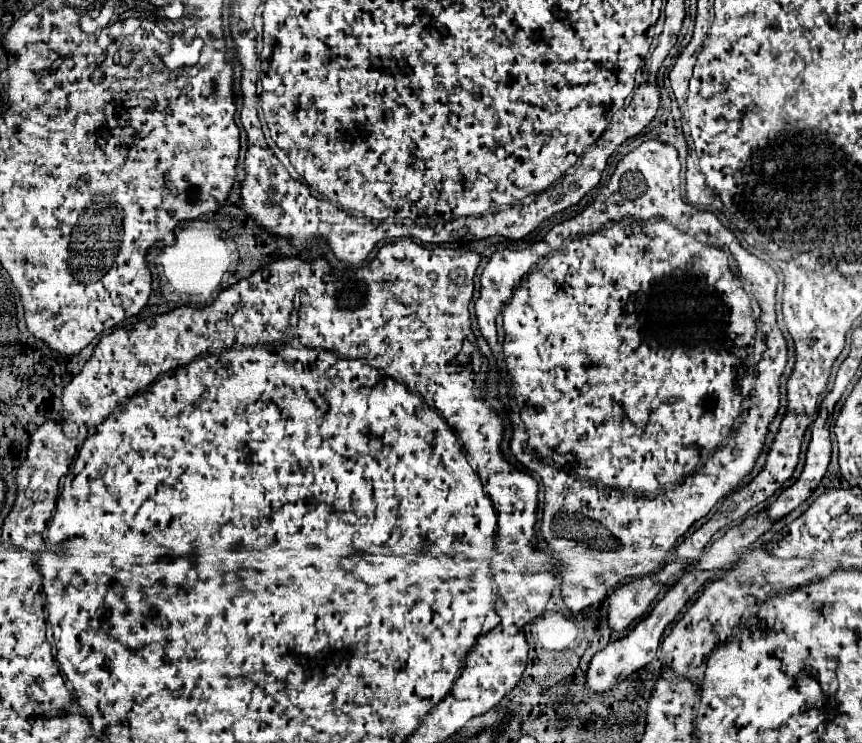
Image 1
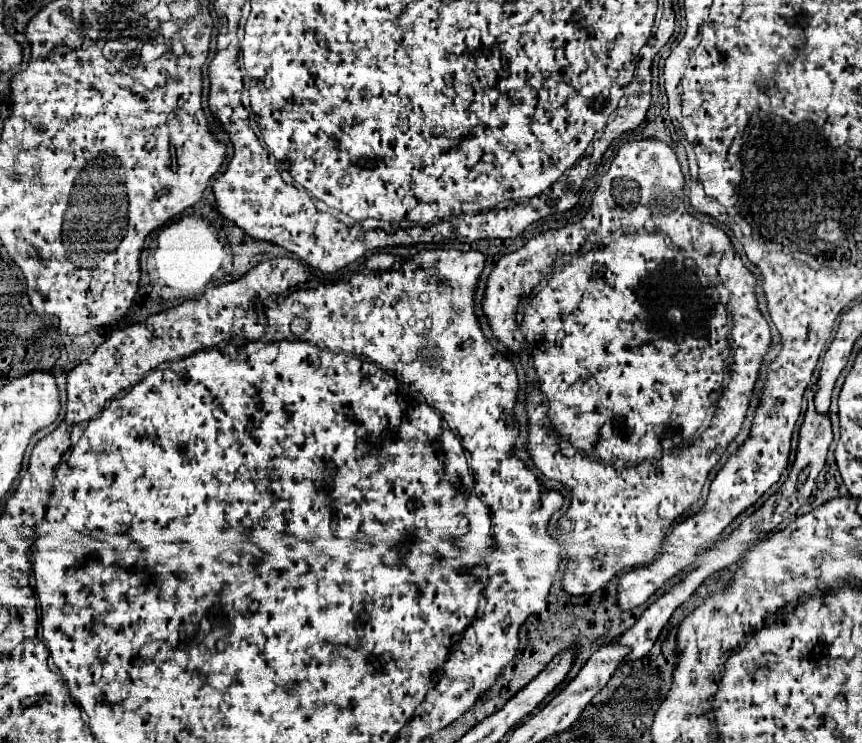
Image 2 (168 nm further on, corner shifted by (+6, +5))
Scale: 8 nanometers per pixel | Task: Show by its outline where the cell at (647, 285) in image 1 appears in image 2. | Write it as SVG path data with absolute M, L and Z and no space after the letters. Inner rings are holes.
M636 140L636 142L626 142L626 144L624 144L624 146L622 146L622 148L620 148L620 150L618 150L618 154L616 154L616 158L614 158L614 160L612 160L612 166L610 166L610 170L608 170L608 174L606 174L606 176L602 176L602 180L600 180L600 186L598 186L598 190L596 190L596 192L594 192L594 200L592 200L592 206L590 206L590 210L588 210L588 214L586 214L586 218L584 218L584 220L582 220L582 222L578 222L578 224L572 224L572 226L566 226L566 228L562 228L562 230L550 230L550 232L546 232L546 234L540 234L540 236L536 236L536 238L532 238L532 240L528 240L528 242L526 242L526 244L524 244L524 246L522 246L522 248L520 248L520 250L516 250L516 252L512 252L512 254L506 254L506 256L502 256L502 258L500 258L500 260L498 260L498 262L496 262L496 264L494 264L494 268L492 268L492 274L490 274L490 278L488 278L488 286L486 286L486 300L484 300L484 312L486 312L486 314L488 314L488 320L490 320L490 326L492 326L492 330L494 330L494 334L496 334L496 336L498 336L498 340L500 340L500 342L502 342L502 344L504 344L504 346L508 346L508 348L512 348L512 350L518 350L518 352L520 352L520 354L524 354L524 336L522 336L522 332L518 332L518 322L516 322L516 314L518 314L518 310L516 310L516 308L518 308L518 306L520 306L520 302L522 302L522 298L524 298L524 296L530 296L530 294L531 294L531 293L532 293L532 291L533 291L533 288L535 288L535 287L537 287L537 286L538 286L538 285L539 285L539 284L540 284L540 282L542 282L542 280L544 280L544 278L548 278L548 277L549 277L549 276L550 276L550 280L548 280L548 284L546 284L546 286L544 286L544 288L542 288L542 290L540 290L540 292L538 292L538 294L536 294L536 296L534 296L534 298L532 298L532 302L530 302L530 304L528 304L528 308L526 308L526 314L524 314L524 322L522 322L522 326L520 326L520 330L522 330L522 332L526 332L526 344L528 344L528 348L530 348L530 350L532 350L532 360L534 360L534 366L536 366L536 374L538 374L538 390L542 390L542 392L544 392L544 394L546 394L546 400L548 400L548 402L550 402L550 412L548 412L548 416L550 416L550 422L548 422L548 418L546 418L546 412L544 412L544 410L546 410L546 406L544 406L544 404L545 404L545 403L540 403L540 402L544 402L544 401L545 401L545 397L544 397L544 395L543 395L543 394L542 394L542 393L541 393L541 392L539 392L539 391L538 391L538 390L537 390L537 389L536 389L536 388L535 388L535 387L534 387L534 385L535 385L535 380L536 380L536 377L535 377L535 373L534 373L534 367L533 367L533 366L528 366L528 370L527 370L527 369L525 369L525 373L526 373L526 376L527 376L527 379L528 379L528 386L529 386L529 385L530 385L530 386L531 386L531 387L532 387L532 389L533 389L533 390L530 390L530 393L529 393L529 395L528 395L528 407L527 407L527 414L528 414L528 417L529 417L529 422L528 422L528 424L529 424L529 430L528 430L528 434L529 434L529 435L528 435L528 442L530 442L530 456L532 456L532 460L534 460L534 464L536 464L536 468L538 468L538 470L540 470L540 472L542 472L542 474L544 474L544 476L546 476L546 478L552 478L552 480L558 480L558 482L560 482L560 446L558 446L558 444L560 444L560 436L562 436L562 438L566 438L566 440L568 440L568 442L570 442L570 444L572 444L572 448L574 448L574 454L580 454L580 456L578 456L578 458L576 458L576 460L572 460L572 464L568 464L568 470L570 470L570 472L566 472L566 478L562 478L562 480L564 480L564 484L566 484L566 486L568 486L568 490L570 490L570 492L572 492L572 502L570 502L570 508L568 508L568 510L566 510L566 514L564 514L564 516L562 516L562 518L560 518L560 522L558 522L558 530L556 530L556 534L554 534L554 536L556 536L556 540L558 540L558 542L560 542L560 544L562 544L562 548L564 548L564 550L566 550L566 556L568 556L568 562L566 562L566 570L564 570L564 576L562 576L562 586L564 586L564 590L566 590L566 592L568 592L568 594L574 594L574 596L578 596L578 594L592 594L592 592L596 592L596 590L600 590L600 588L604 588L604 586L606 586L606 584L608 584L608 582L610 582L610 580L612 580L612 578L614 578L614 576L616 576L616 574L618 574L618 572L620 572L620 570L626 570L626 568L634 568L634 566L642 566L642 564L650 564L650 562L654 562L654 560L656 560L656 558L658 558L658 554L660 554L660 550L658 550L658 548L660 548L660 546L662 546L662 540L664 540L664 536L666 536L666 532L668 532L668 528L670 528L670 526L672 526L672 522L674 522L674 520L676 520L676 518L678 518L678 516L680 516L680 514L682 514L682 512L684 512L684 510L688 510L688 508L690 508L690 506L692 506L692 504L694 504L694 502L696 502L696 500L698 500L698 498L700 498L700 492L702 492L702 486L704 486L704 482L706 482L706 476L708 476L708 472L710 472L710 470L712 470L712 466L714 466L714 464L716 464L716 462L718 462L718 460L720 460L720 456L722 456L722 452L724 452L724 450L726 450L726 444L728 444L728 442L730 442L730 440L734 440L734 438L736 438L736 434L738 434L738 432L740 432L740 426L742 426L742 420L744 420L744 414L746 414L746 410L748 410L748 402L750 402L750 396L752 396L752 388L754 388L754 382L756 382L756 378L758 378L758 368L760 368L760 362L762 362L762 356L764 356L764 354L766 354L766 352L768 352L768 348L770 348L770 344L772 344L772 338L770 338L770 328L768 328L768 322L766 322L766 320L764 320L764 318L762 318L762 314L760 314L760 312L758 312L758 304L756 304L756 296L754 296L754 286L756 286L756 278L754 278L754 276L752 276L752 274L750 274L750 270L748 270L748 268L746 268L746 266L744 266L744 263L743 263L743 262L742 262L742 260L741 260L741 257L740 257L740 255L739 255L739 254L738 254L738 252L736 252L736 248L734 248L734 246L732 246L732 242L730 242L730 238L728 238L728 236L726 236L726 232L724 232L724 230L720 230L720 228L716 228L716 226L712 226L712 224L706 224L706 226L704 226L704 224L702 224L702 222L700 222L700 220L698 220L698 218L694 218L694 216L692 216L692 214L690 214L690 212L688 212L688 210L686 210L686 206L684 206L684 176L682 176L682 172L680 172L680 164L678 164L678 160L676 160L676 154L674 154L674 152L672 152L672 148L670 148L670 146L668 146L668 144L664 144L664 142L660 142L660 140ZM670 166L672 166L672 168L670 168ZM676 168L678 168L678 170L676 170ZM628 232L632 232L632 234L628 234ZM636 232L662 232L662 234L664 234L664 236L666 236L666 238L664 238L664 236L660 236L660 234L636 234ZM674 248L678 248L678 250L674 250ZM690 248L694 248L694 250L698 250L698 252L700 252L700 254L704 254L704 256L710 256L710 254L720 254L720 264L718 264L718 266L716 266L716 268L718 268L718 282L720 282L720 284L724 284L724 286L726 286L726 288L728 288L728 292L730 292L730 301L729 301L729 302L728 302L728 312L726 312L726 304L722 304L722 302L720 302L720 300L714 300L714 298L712 298L712 296L710 296L710 292L708 292L708 290L706 290L706 288L704 288L704 286L702 286L702 284L700 284L700 280L698 280L698 276L696 276L696 268L694 268L694 264L692 264L692 263L694 263L694 262L695 262L695 261L693 261L693 260L692 260L692 261L690 261L690 260L691 260L691 259L690 259L690 258L686 258L686 252L687 252L687 251L686 251L686 250L690 250ZM566 254L570 254L570 256L572 256L572 254L574 254L574 255L573 255L573 256L572 256L572 260L570 260L570 262L566 262L566 264L564 264L564 266L560 266L560 270L556 270L556 272L554 272L554 274L552 274L552 273L553 273L553 271L554 271L554 262L556 262L556 258L558 258L558 256L566 256ZM684 254L685 254L685 258L684 258ZM736 272L738 272L738 274L736 274ZM551 274L552 274L552 276L550 276L550 275L551 275ZM648 290L650 290L650 292L648 292ZM728 315L729 315L729 317L728 317ZM728 322L729 322L729 324L730 324L730 326L728 326ZM729 366L731 366L731 368L730 368L730 370L732 370L732 372L729 372ZM725 378L726 378L726 379L728 379L728 378L730 378L730 380L725 380ZM720 388L722 388L722 392L720 392ZM532 414L534 414L534 416L532 416ZM536 414L540 414L540 416L536 416ZM710 418L712 418L712 420L710 420ZM550 424L552 424L552 426L550 426ZM552 428L556 428L556 432L558 432L558 434L560 434L560 436L558 436L558 434L556 434L556 432L554 432L554 430L552 430ZM724 434L728 434L728 438L724 438ZM584 456L586 456L586 458L584 458ZM590 458L596 458L596 460L600 460L600 462L596 462L596 460L590 460ZM652 458L660 458L660 460L654 460L654 462L652 462ZM604 462L612 462L612 464L620 464L620 466L612 466L612 464L604 464ZM626 462L638 462L638 464L626 464Z

